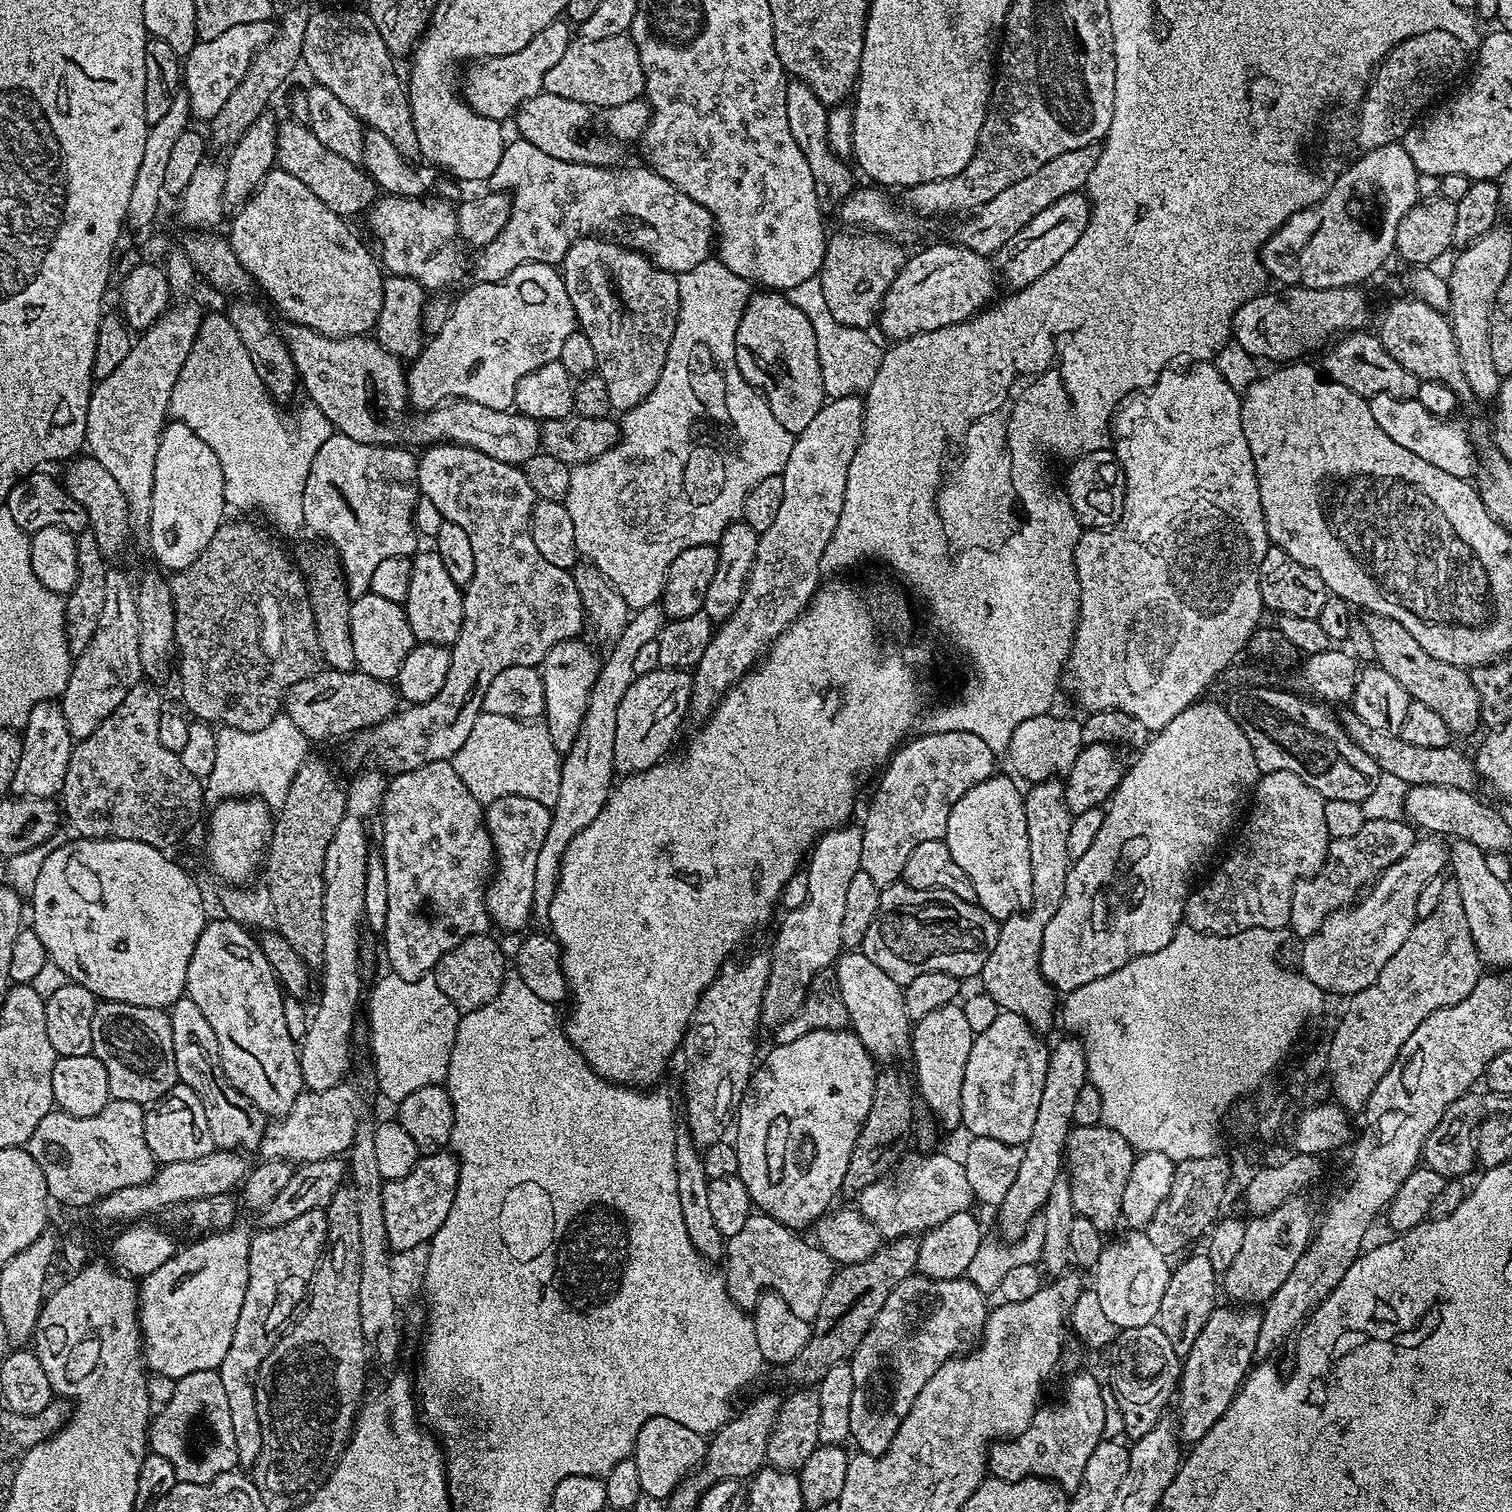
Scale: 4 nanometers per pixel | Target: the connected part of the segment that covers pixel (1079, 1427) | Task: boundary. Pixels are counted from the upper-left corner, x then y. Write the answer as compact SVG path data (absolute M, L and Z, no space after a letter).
M1080 1372L1072 1376L1064 1384L1064 1393L1060 1400L1053 1404L1041 1403L1037 1407L1032 1425L1022 1434L1006 1440L997 1440L988 1450L988 1472L998 1480L1024 1480L1027 1476L1036 1476L1039 1480L1053 1480L1059 1488L1071 1494L1082 1482L1082 1474L1086 1471L1086 1462L1090 1462L1090 1454L1094 1454L1094 1446L1098 1446L1104 1436L1106 1413L1102 1407L1102 1384L1088 1372Z

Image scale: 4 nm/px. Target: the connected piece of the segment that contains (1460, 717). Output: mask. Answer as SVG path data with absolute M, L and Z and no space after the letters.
M1364 612L1362 622L1370 634L1370 642L1374 642L1375 663L1402 690L1406 690L1409 701L1417 700L1430 710L1434 710L1442 722L1446 722L1449 733L1464 736L1467 732L1472 732L1476 727L1481 727L1480 699L1478 690L1474 690L1474 682L1471 675L1465 669L1458 666L1450 666L1450 662L1442 662L1434 658L1434 654L1426 654L1422 646L1414 639L1414 634L1406 630L1399 622L1394 622L1394 618L1386 618L1377 612Z

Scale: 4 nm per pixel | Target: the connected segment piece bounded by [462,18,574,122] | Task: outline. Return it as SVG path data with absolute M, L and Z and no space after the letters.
M561 18L550 22L546 30L538 30L538 34L534 34L522 50L514 50L514 54L485 56L479 62L469 63L468 73L462 76L462 99L478 114L491 120L504 122L507 116L508 119L515 117L527 100L544 91L546 74L562 59L562 54L566 54L566 46L570 46L573 39L569 21Z

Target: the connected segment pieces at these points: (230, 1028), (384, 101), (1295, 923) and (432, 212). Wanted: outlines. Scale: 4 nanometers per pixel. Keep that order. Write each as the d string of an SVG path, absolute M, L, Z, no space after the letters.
M219 918L220 920L209 919L204 925L200 937L194 946L194 954L190 958L190 966L186 970L186 995L198 1005L198 1010L202 1010L206 1022L210 1022L210 1027L214 1029L214 1038L218 1038L218 1056L220 1057L220 1065L226 1074L228 1081L242 1094L246 1094L246 1098L250 1098L250 1102L254 1102L254 1106L258 1106L258 1110L263 1112L265 1117L279 1118L286 1115L290 1110L290 1106L294 1106L294 1102L298 1098L298 1094L305 1091L304 1079L302 1078L302 1070L300 1069L300 1054L298 1051L297 1041L292 1041L292 1032L288 1029L288 1016L284 1013L285 993L282 991L281 985L276 978L275 970L270 966L270 962L266 958L266 954L262 954L260 949L260 941L255 935L251 936L249 929L245 925L227 918Z
M328 8L312 12L307 20L305 37L302 40L303 67L319 87L328 89L337 95L363 125L374 128L385 134L396 148L408 152L419 151L417 132L414 130L412 109L409 106L407 89L403 79L396 74L395 59L389 48L382 41L382 36L365 9L352 10L350 8Z
M1398 819L1394 821L1365 820L1362 830L1357 830L1352 837L1332 840L1328 845L1324 864L1316 871L1315 876L1310 876L1307 880L1300 880L1298 886L1294 886L1294 894L1290 898L1290 918L1287 927L1297 938L1313 936L1318 927L1316 908L1339 910L1349 907L1380 873L1388 869L1394 862L1398 862L1402 858L1402 854L1406 854L1406 850L1410 850L1410 846L1416 844L1417 839L1417 829L1411 823Z
M384 194L372 203L366 213L366 219L368 219L368 228L372 231L373 238L380 243L379 263L391 275L414 278L425 290L444 290L447 284L454 283L460 276L460 256L456 253L456 244L458 245L456 208L443 198L428 199Z

